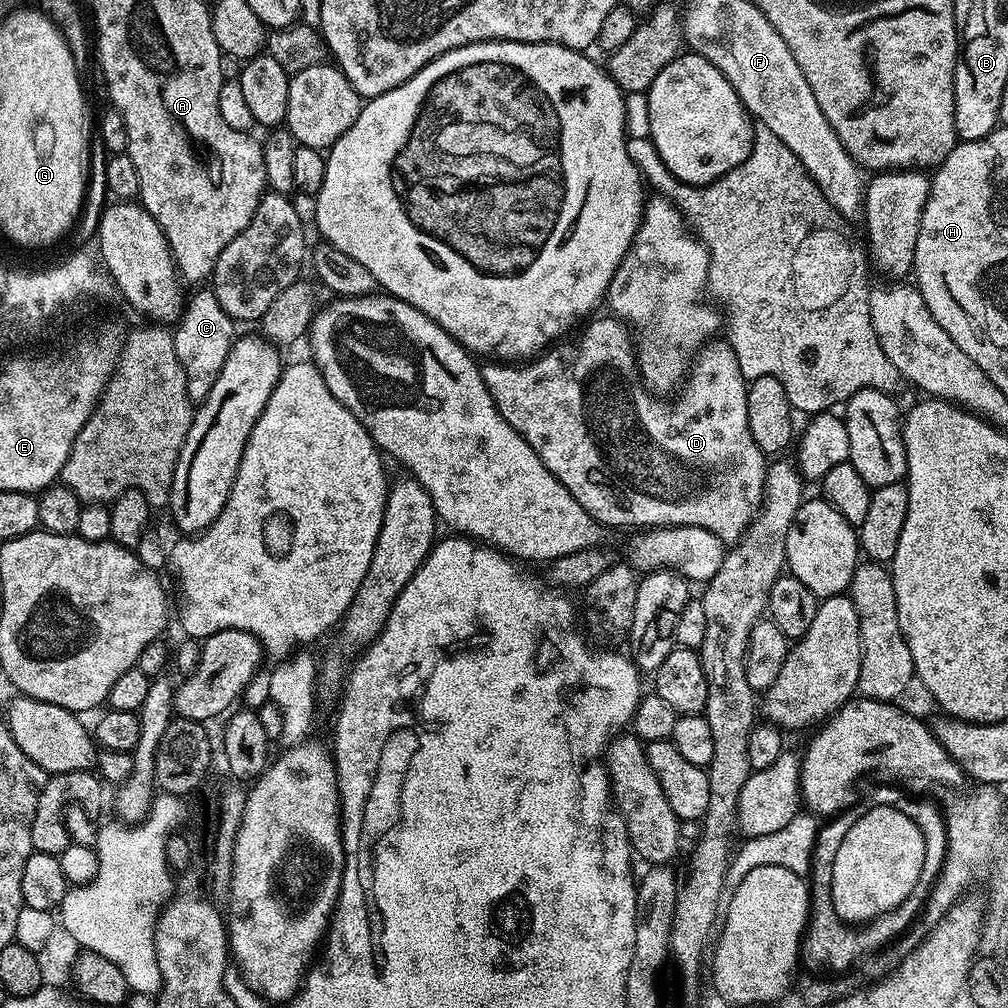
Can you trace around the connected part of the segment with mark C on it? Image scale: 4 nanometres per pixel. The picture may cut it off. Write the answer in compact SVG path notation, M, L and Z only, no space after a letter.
M204 286L196 291L200 290L189 300L187 297L172 334L174 350L178 350L178 362L182 362L182 370L186 374L188 397L193 402L202 401L206 394L210 394L214 382L218 382L218 374L222 374L222 366L226 366L226 358L238 336L237 325L230 314L226 314L226 310L218 306L218 298L212 293L211 287Z

